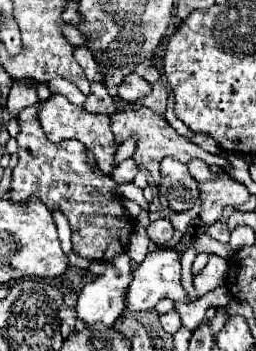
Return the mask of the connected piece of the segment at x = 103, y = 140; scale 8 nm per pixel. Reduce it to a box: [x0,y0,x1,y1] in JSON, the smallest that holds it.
[39,95,115,173]

